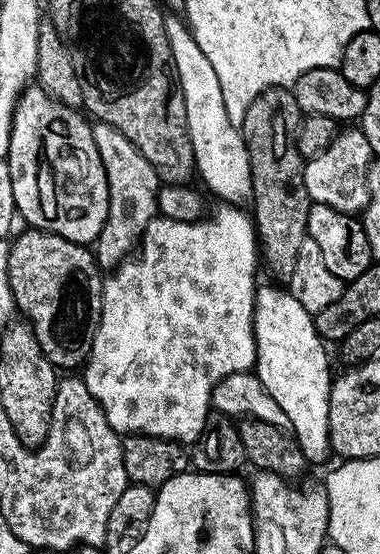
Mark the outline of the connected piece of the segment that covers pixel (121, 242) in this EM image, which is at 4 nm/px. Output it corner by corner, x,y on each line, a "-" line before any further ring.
95,121
93,127
96,148
108,176
110,193
108,216
96,243
96,257
99,267
117,268
135,253
136,247
141,243
142,233
158,214
160,179
152,164
148,164
148,160
144,160
138,149
109,122

